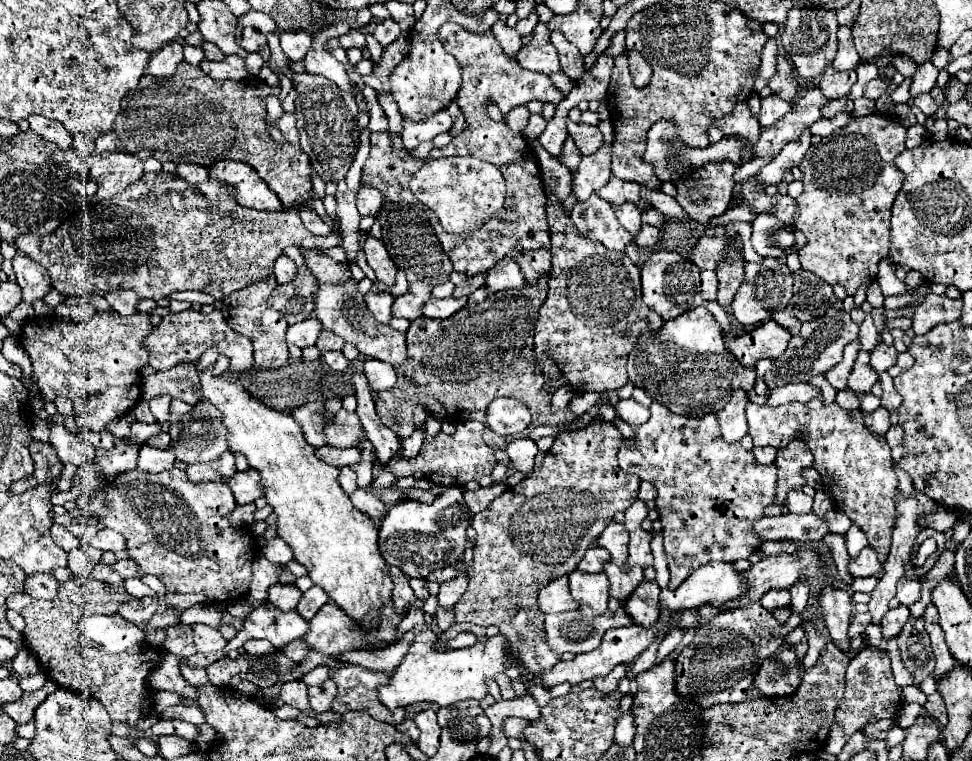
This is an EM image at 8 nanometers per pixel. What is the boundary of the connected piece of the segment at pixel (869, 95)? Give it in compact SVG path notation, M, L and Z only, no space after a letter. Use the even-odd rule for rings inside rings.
M874 79L874 81L870 81L870 83L866 85L866 89L864 89L864 97L866 97L866 99L878 99L886 89L894 91L896 85L894 85L894 83L888 85L888 83L880 81L880 79Z

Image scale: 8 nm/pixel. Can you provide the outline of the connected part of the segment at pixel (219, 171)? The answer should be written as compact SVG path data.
M218 161L210 167L210 179L218 179L226 185L234 187L234 199L248 207L258 211L280 211L284 205L280 205L280 199L276 193L264 185L264 181L258 177L258 173L240 161Z

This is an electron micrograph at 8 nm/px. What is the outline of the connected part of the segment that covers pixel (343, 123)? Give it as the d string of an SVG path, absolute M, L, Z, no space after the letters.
M276 33L267 36L268 45L272 49L270 69L274 73L288 75L294 81L298 91L296 99L296 119L300 131L300 145L308 153L312 167L324 181L340 181L344 173L352 167L352 157L356 157L356 145L360 145L360 131L358 131L358 105L354 101L354 93L346 93L332 85L332 81L310 75L310 73L292 73L290 59L284 55L280 47L280 37Z

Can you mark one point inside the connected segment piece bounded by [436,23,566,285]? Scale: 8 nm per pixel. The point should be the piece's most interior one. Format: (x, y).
(519, 231)

